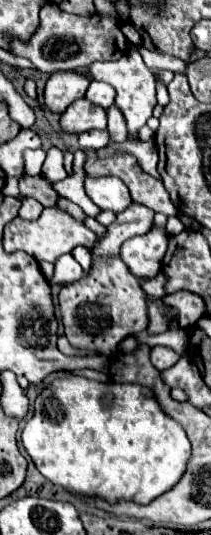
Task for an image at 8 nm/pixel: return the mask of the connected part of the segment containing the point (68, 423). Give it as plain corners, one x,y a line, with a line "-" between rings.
83,376
63,378
51,382
35,400
35,414
25,424
21,442
33,458
37,470
53,484
63,486
83,498
99,498
107,504
121,500
135,504
149,504
161,494
169,492
185,474
191,444
183,428
167,418
149,388
139,384
101,384

